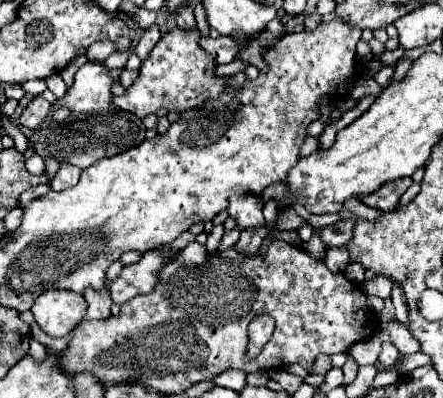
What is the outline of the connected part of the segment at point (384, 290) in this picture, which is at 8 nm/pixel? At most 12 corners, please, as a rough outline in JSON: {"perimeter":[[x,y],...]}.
{"perimeter":[[383,275],[363,283],[367,296],[390,298],[393,281]]}

